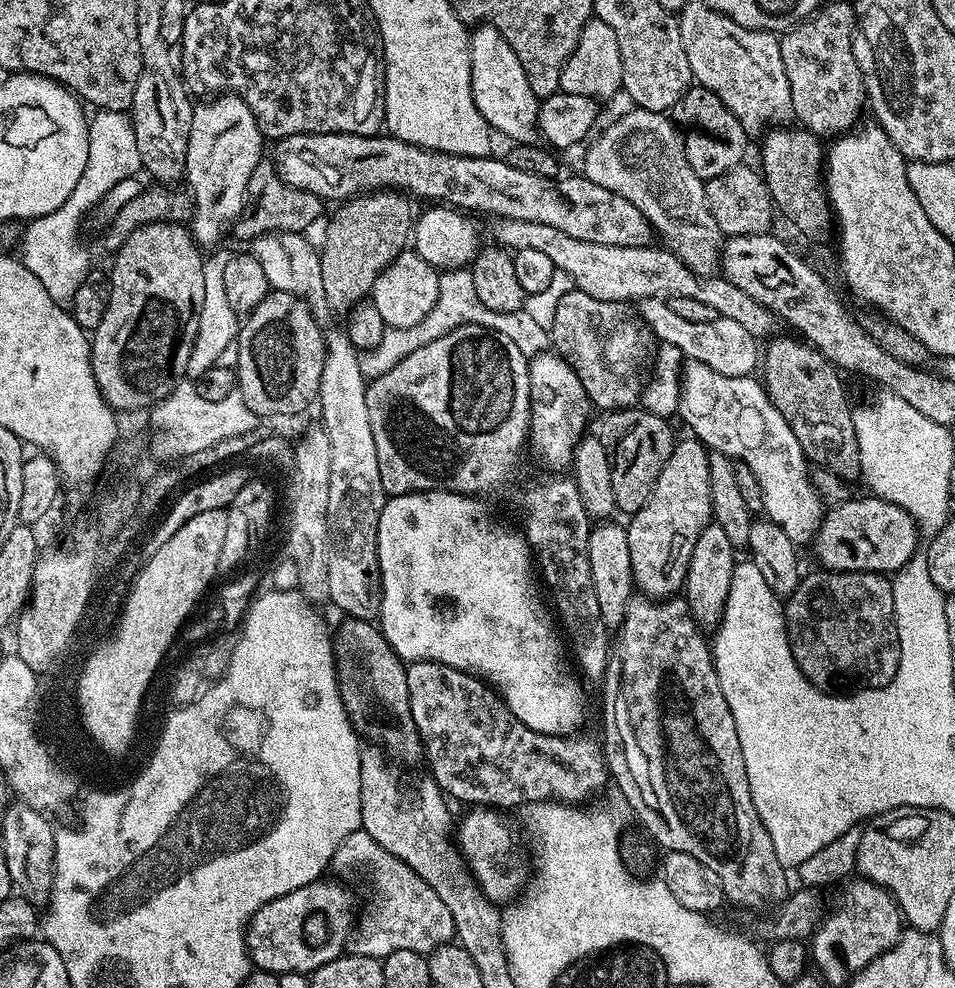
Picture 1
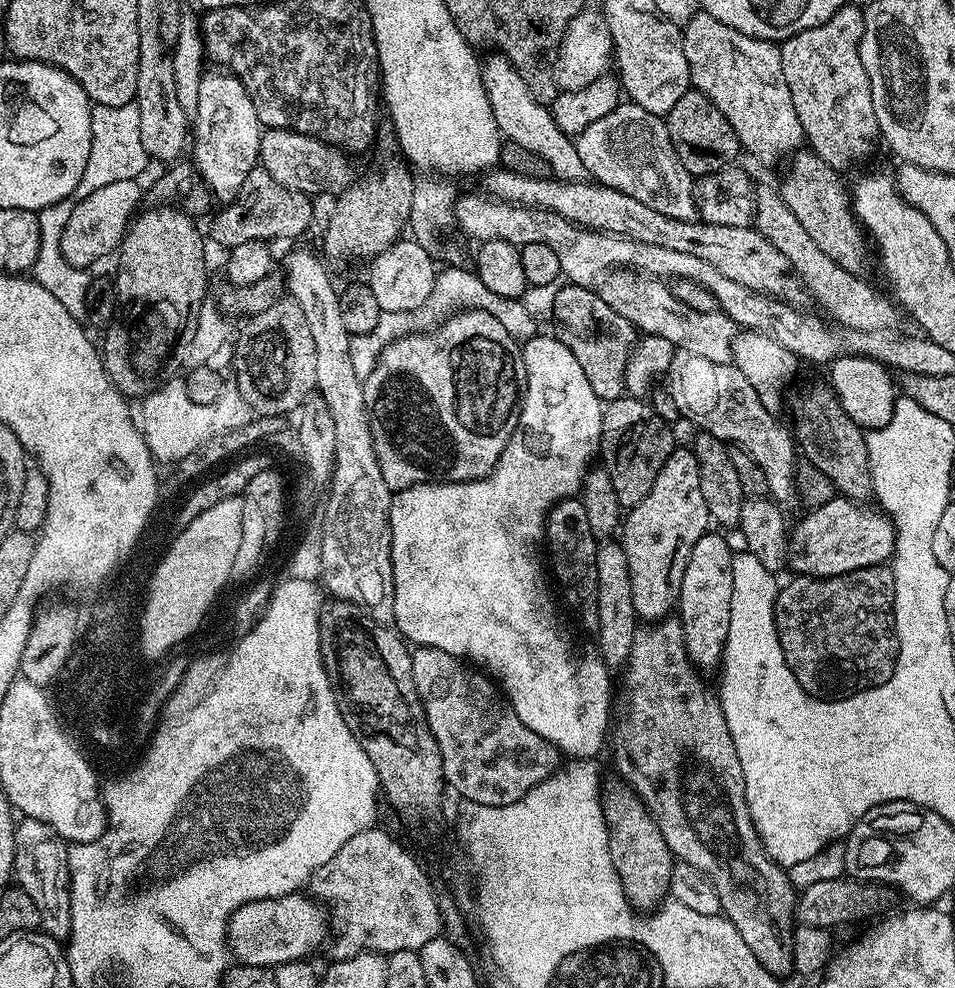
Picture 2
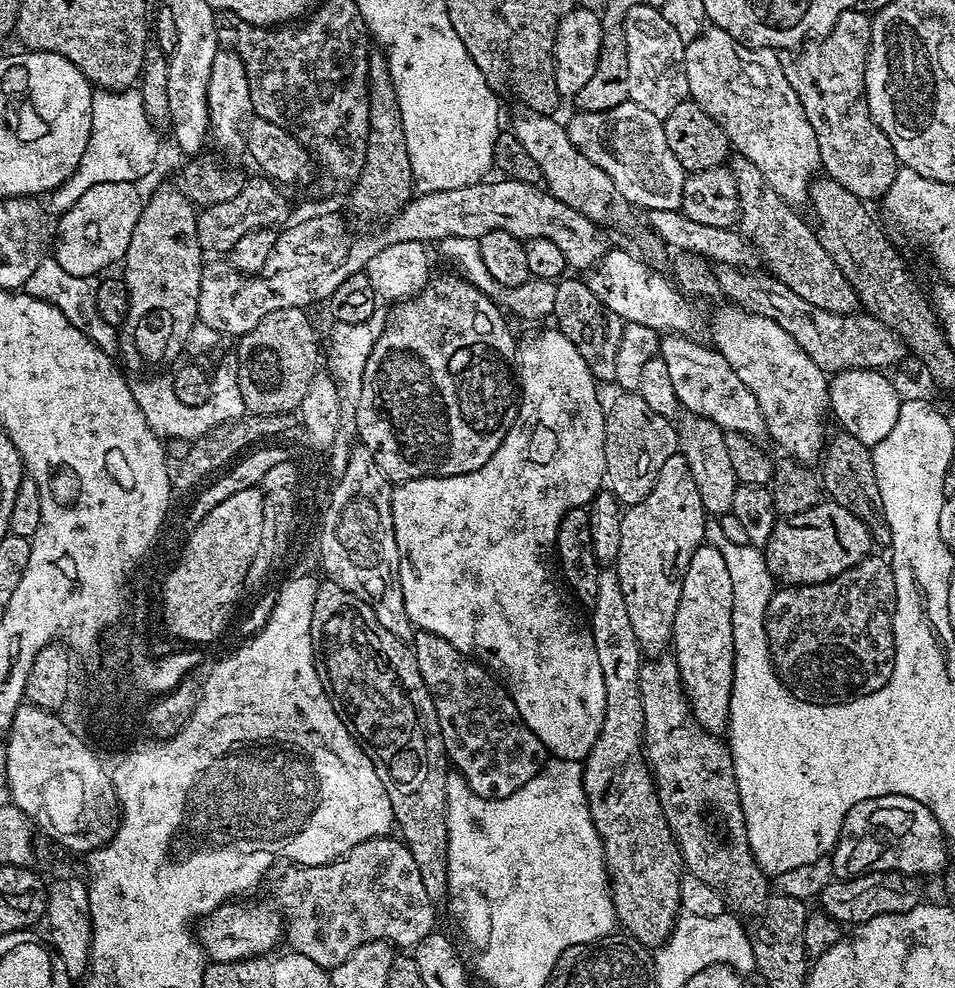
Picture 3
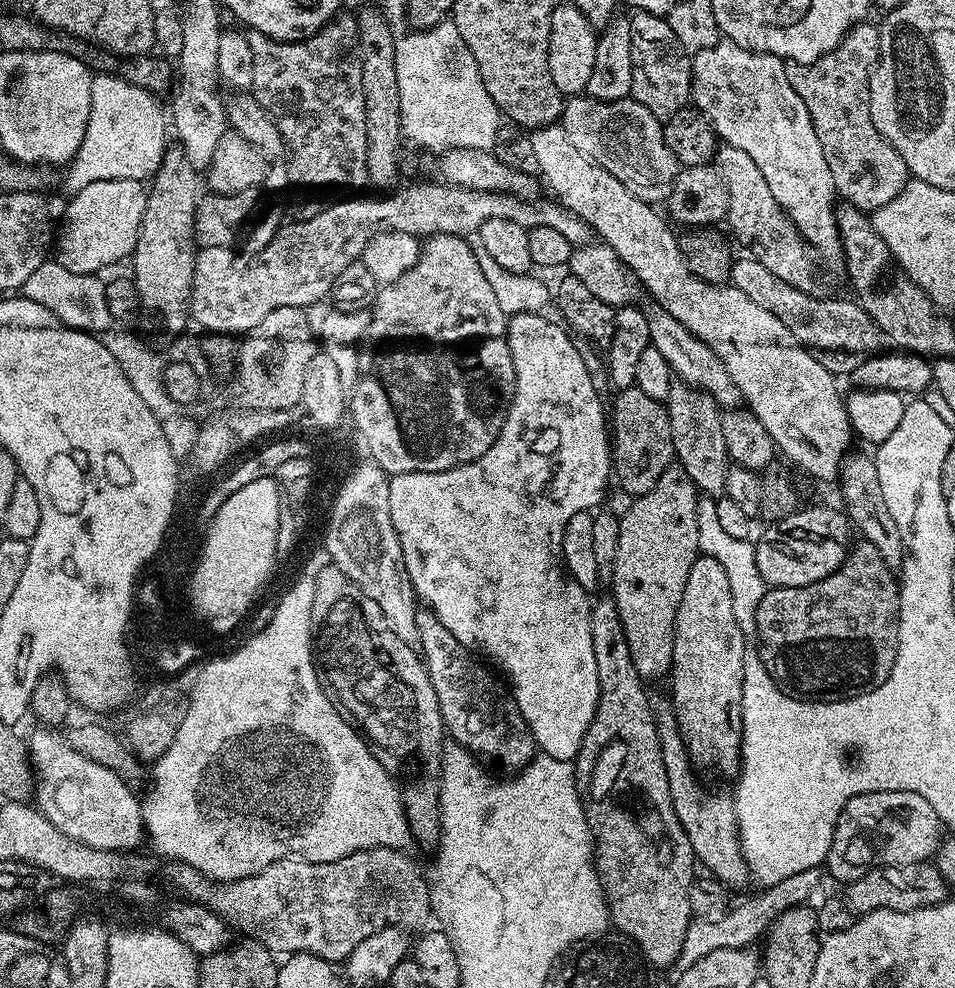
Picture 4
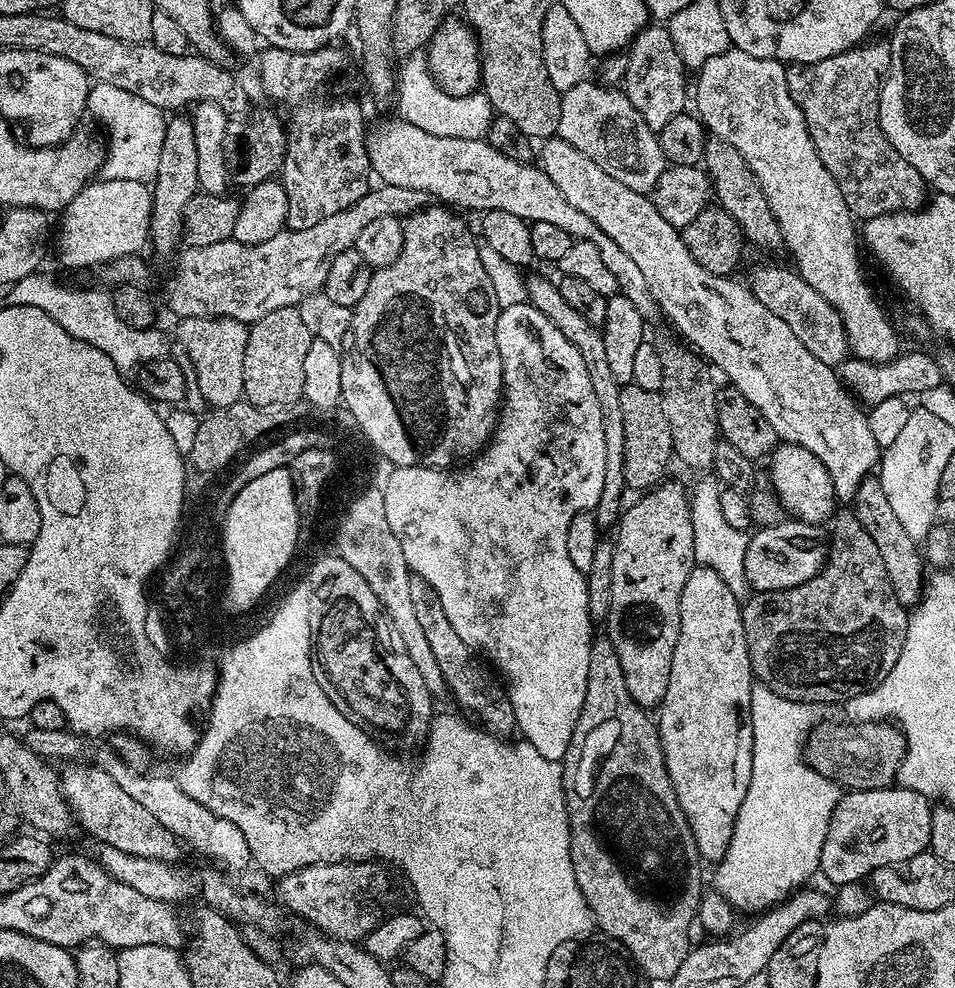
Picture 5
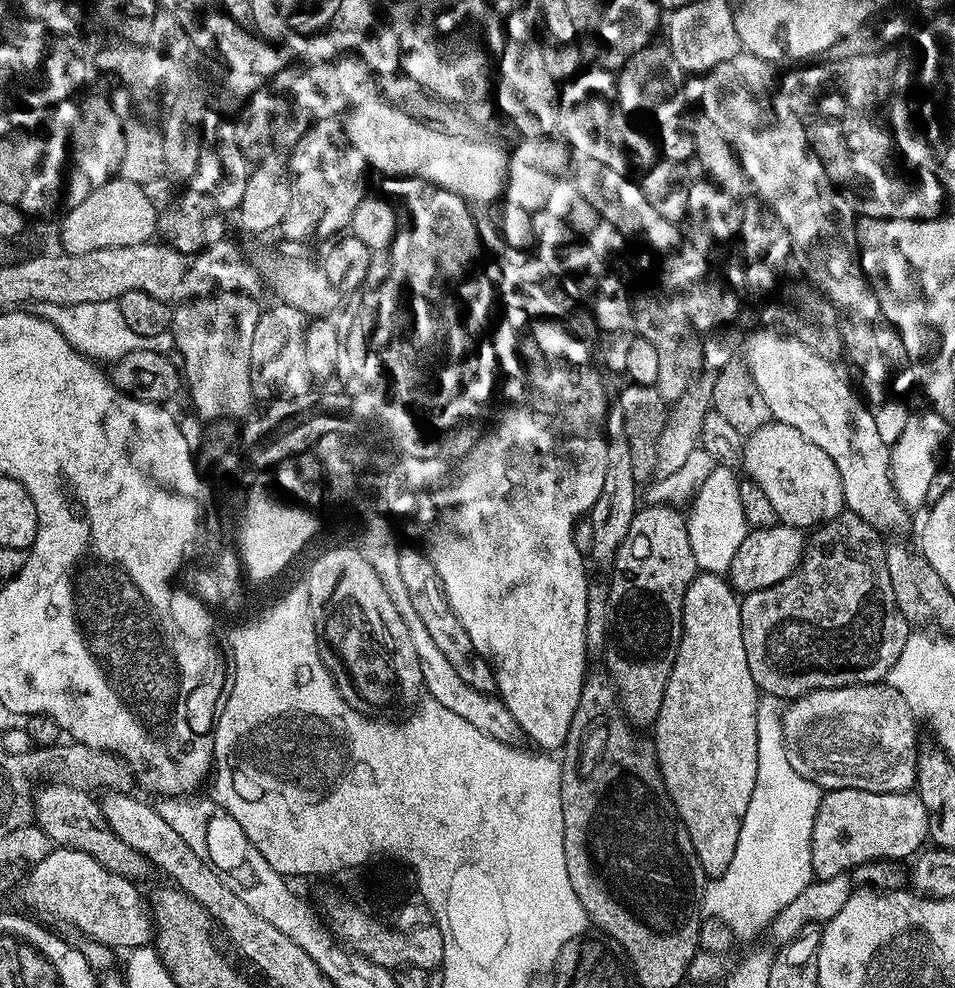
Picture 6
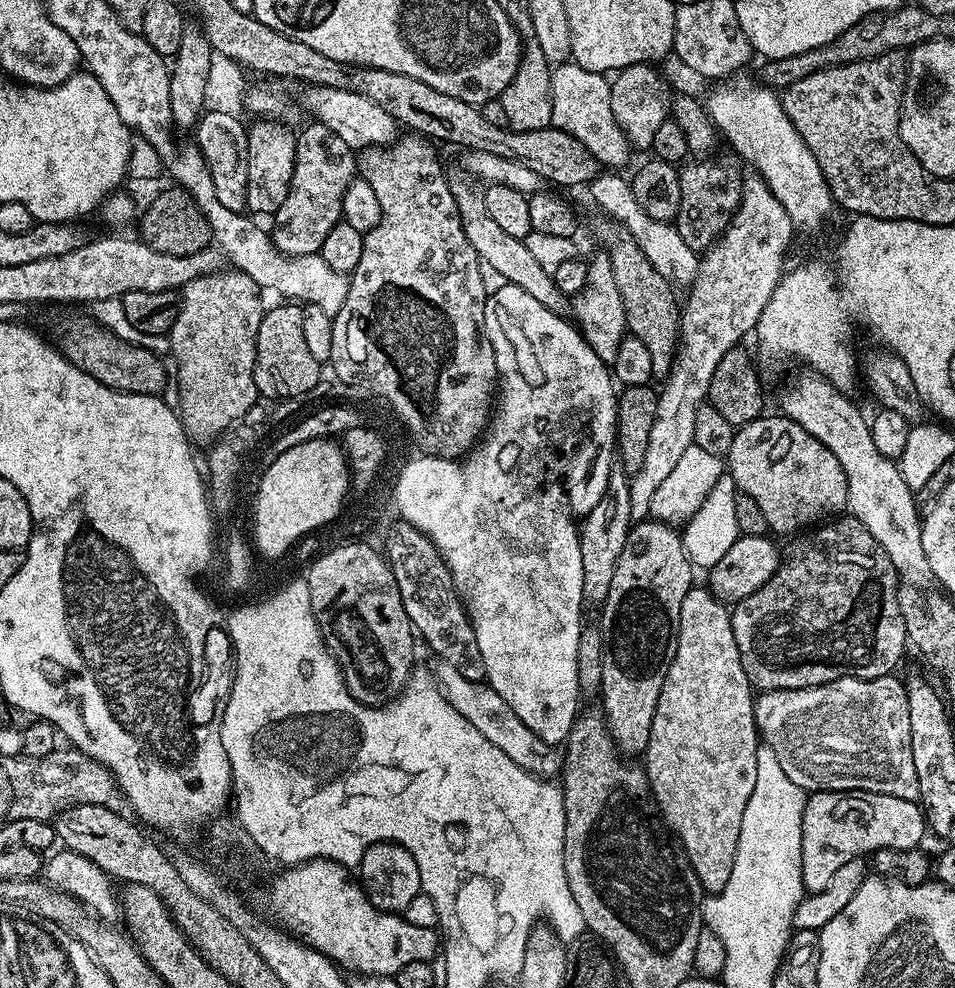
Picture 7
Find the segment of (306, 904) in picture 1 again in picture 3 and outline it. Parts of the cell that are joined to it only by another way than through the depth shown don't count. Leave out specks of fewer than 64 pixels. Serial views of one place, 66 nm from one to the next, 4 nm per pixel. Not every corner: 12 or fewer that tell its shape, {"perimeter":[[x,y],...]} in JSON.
{"perimeter":[[275,903],[220,904],[198,939],[213,964],[281,947]]}

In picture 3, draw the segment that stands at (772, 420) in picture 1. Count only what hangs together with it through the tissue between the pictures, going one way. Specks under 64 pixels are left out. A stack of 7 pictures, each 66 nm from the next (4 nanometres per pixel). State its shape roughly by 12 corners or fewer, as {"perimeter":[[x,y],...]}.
{"perimeter":[[660,341],[685,413],[760,438],[758,398],[715,347]]}

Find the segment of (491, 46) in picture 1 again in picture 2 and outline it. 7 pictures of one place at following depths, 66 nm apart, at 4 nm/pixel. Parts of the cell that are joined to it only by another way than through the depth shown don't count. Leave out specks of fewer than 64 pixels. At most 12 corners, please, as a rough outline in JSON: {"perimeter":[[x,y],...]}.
{"perimeter":[[505,56],[480,74],[501,137],[583,181],[575,139]]}

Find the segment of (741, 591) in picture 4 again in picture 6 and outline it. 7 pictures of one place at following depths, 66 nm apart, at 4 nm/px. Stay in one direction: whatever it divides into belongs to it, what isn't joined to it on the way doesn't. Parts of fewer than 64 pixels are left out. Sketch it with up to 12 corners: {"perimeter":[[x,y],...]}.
{"perimeter":[[713,466],[687,509],[700,572],[727,573],[750,531],[740,480]]}

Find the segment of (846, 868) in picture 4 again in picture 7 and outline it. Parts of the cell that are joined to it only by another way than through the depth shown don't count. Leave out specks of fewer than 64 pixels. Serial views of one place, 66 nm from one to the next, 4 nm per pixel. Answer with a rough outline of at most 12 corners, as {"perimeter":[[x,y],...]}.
{"perimeter":[[814,792],[802,814],[802,882],[845,862],[921,847],[917,801]]}

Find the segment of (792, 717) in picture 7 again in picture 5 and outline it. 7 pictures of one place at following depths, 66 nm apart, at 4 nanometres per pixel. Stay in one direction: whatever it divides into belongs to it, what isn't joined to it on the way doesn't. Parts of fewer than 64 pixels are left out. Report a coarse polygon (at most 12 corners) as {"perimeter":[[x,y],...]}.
{"perimeter":[[892,722],[817,723],[804,759],[844,790],[886,788],[904,761]]}

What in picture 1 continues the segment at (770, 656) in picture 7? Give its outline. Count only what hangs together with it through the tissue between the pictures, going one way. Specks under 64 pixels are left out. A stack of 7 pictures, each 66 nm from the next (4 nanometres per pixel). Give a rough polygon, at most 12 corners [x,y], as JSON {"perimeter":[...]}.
{"perimeter":[[815,571],[784,604],[821,690],[886,686],[900,661],[891,579]]}

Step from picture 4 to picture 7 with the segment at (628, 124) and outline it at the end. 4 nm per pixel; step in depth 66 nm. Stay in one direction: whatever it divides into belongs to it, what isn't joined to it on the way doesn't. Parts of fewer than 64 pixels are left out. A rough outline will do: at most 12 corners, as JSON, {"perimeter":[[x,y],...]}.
{"perimeter":[[575,62],[550,78],[551,127],[605,169],[630,145],[610,110],[609,77]]}

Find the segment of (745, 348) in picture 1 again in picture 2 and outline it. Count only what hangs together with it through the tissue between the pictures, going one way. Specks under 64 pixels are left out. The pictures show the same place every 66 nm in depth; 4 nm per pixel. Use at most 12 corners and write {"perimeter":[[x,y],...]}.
{"perimeter":[[616,270],[602,302],[646,336],[732,363],[738,327],[695,312],[663,279]]}

